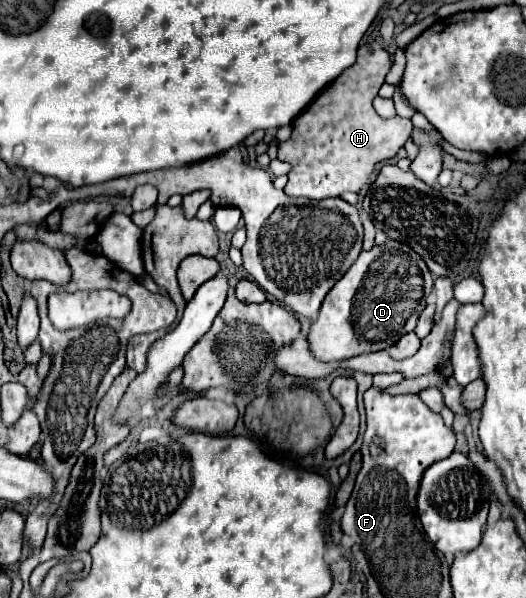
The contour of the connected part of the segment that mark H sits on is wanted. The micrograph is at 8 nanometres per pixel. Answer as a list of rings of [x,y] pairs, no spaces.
[[[365,43],[357,51],[357,61],[345,69],[317,99],[293,121],[291,139],[279,143],[277,159],[293,165],[285,193],[289,197],[325,199],[343,191],[359,193],[373,173],[375,163],[393,159],[411,135],[411,119],[383,119],[373,109],[373,99],[385,83],[391,55],[379,43]]]

